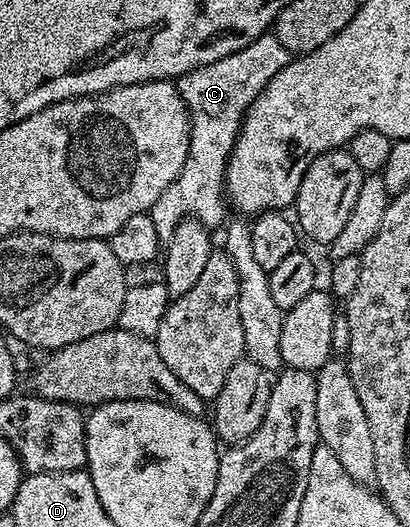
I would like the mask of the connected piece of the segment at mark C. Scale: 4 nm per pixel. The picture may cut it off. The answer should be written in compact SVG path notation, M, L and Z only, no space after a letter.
M265 34L250 42L250 46L226 58L218 58L218 62L198 66L175 81L182 102L188 107L192 133L190 150L178 178L174 178L170 186L166 186L150 213L154 230L158 230L161 242L168 241L174 230L178 230L178 222L189 218L198 218L202 226L209 230L223 229L226 223L224 175L230 154L234 150L234 142L244 124L244 116L254 98L262 94L266 82L270 82L270 78L274 78L274 74L278 74L278 70L282 70L289 59L286 46L278 42L276 35Z

